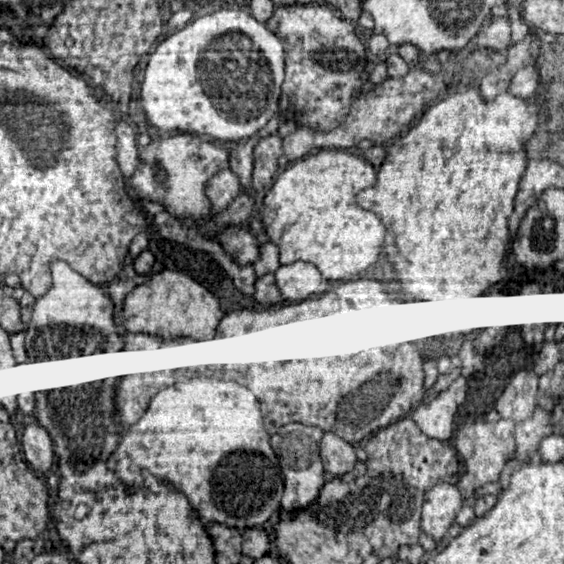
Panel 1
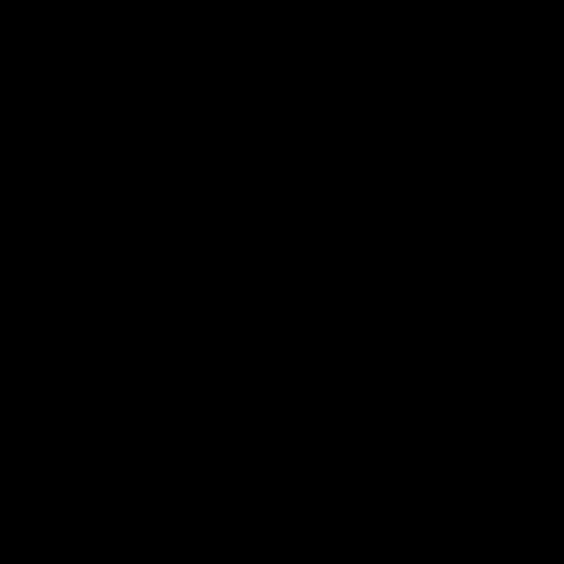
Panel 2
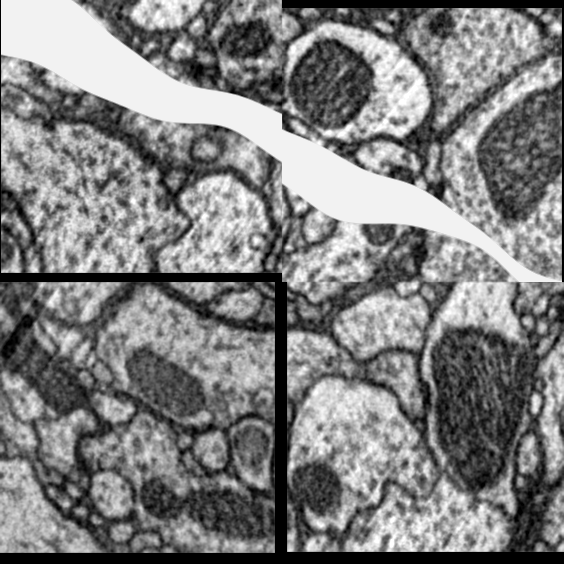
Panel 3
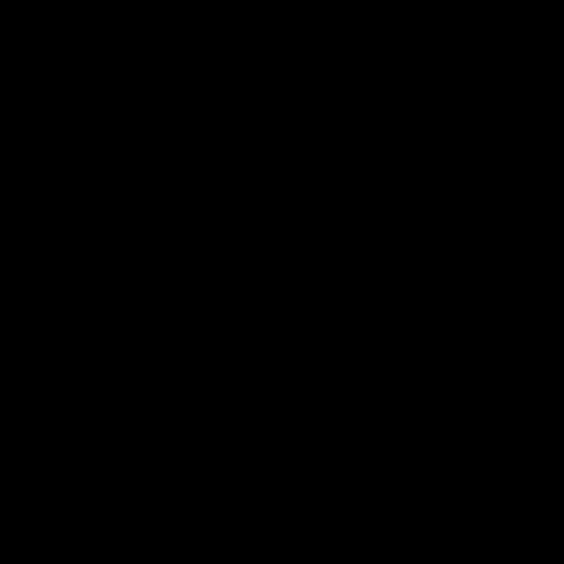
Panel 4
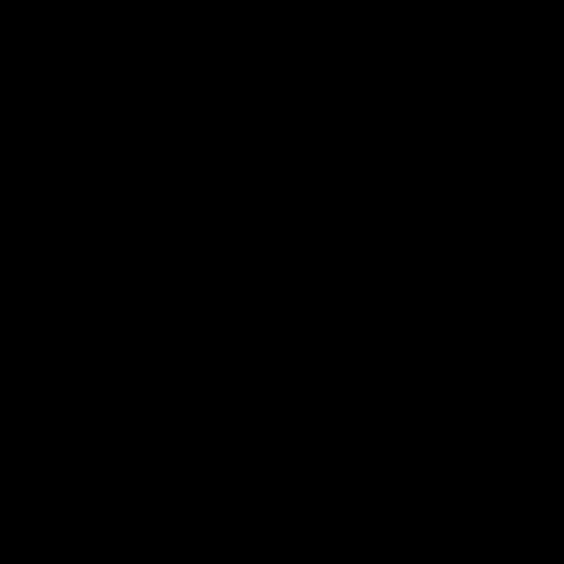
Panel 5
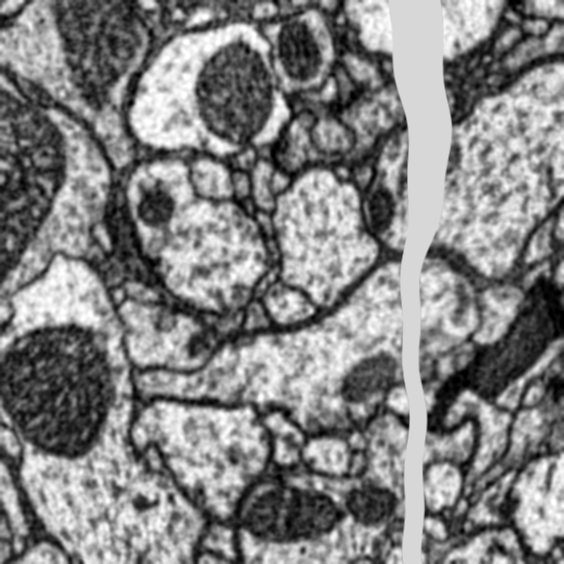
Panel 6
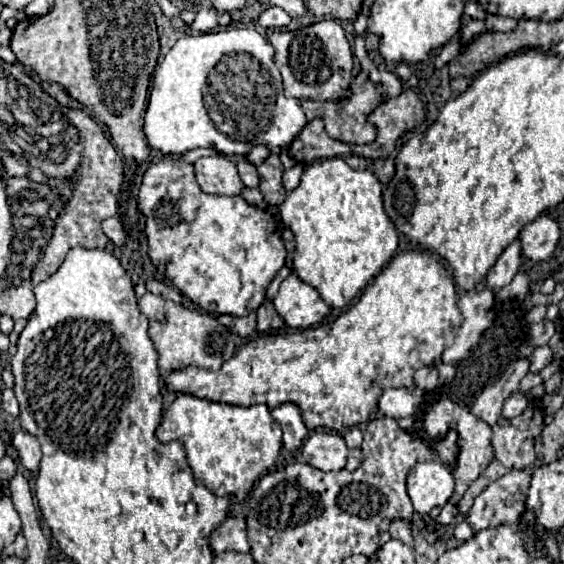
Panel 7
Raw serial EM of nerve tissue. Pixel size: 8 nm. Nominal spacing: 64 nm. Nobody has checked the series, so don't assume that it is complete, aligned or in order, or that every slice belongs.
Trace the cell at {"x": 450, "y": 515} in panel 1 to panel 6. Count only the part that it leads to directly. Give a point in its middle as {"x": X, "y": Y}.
{"x": 441, "y": 486}

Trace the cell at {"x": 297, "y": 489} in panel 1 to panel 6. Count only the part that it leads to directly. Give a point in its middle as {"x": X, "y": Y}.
{"x": 288, "y": 438}

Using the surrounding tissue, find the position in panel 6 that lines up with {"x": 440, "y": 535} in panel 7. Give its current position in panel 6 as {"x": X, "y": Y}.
{"x": 449, "y": 534}

